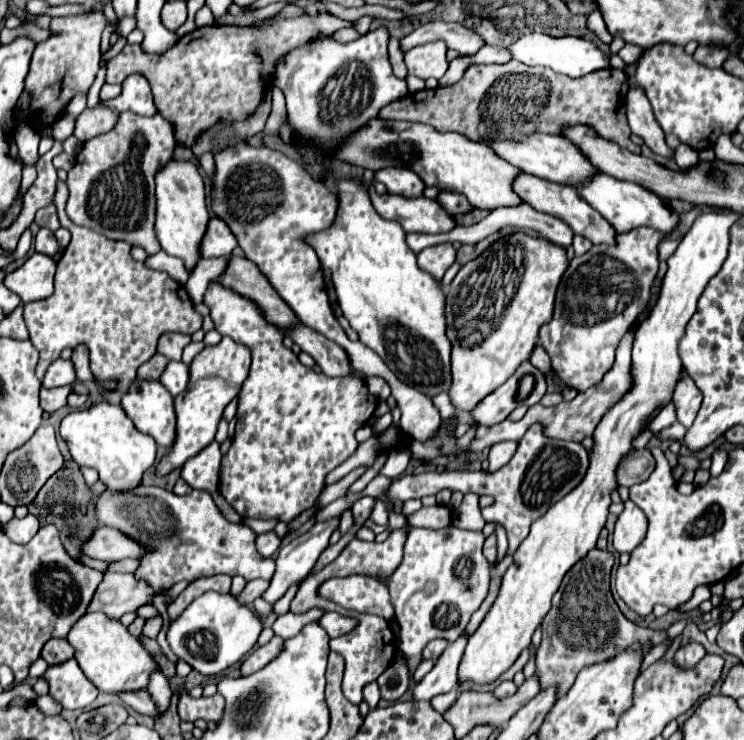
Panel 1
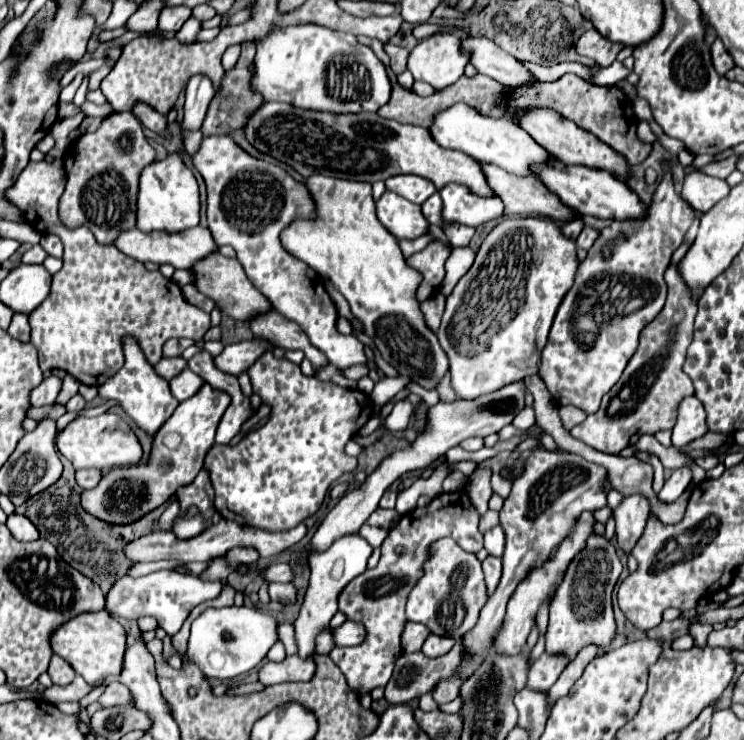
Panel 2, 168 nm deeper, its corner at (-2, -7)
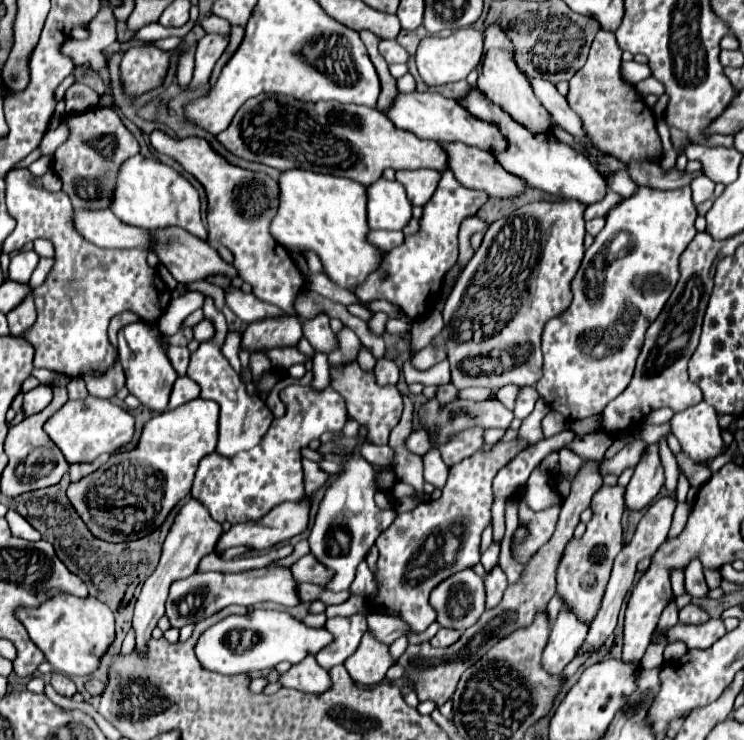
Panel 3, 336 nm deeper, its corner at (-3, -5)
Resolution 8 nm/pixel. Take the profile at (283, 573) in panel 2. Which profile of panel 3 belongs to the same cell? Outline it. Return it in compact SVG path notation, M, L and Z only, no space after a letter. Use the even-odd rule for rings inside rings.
M304 555L302 559L298 559L298 561L290 567L290 571L292 571L294 581L308 581L308 583L316 583L316 585L326 583L326 581L330 579L330 575L332 575L332 573L330 573L324 565L320 565L312 555Z

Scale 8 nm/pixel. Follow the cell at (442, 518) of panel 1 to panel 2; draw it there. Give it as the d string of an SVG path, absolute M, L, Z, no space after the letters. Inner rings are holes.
M465 489L441 493L427 507L417 507L405 513L383 541L377 567L363 571L357 575L357 579L353 579L353 583L349 583L349 587L345 587L339 599L339 611L343 611L347 619L361 621L367 627L367 639L357 646L335 646L329 657L343 671L347 683L357 693L371 691L391 679L395 661L401 655L401 635L407 623L405 603L411 589L423 577L423 563L429 557L431 543L441 537L451 537L463 551L479 553L483 549L483 535L479 533L477 525L479 513Z

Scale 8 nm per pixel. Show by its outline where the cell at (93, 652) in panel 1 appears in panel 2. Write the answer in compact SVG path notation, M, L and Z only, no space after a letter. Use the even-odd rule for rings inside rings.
M105 609L81 613L51 633L53 653L65 659L77 675L87 683L97 683L101 677L115 677L121 671L121 659L125 653L125 629Z

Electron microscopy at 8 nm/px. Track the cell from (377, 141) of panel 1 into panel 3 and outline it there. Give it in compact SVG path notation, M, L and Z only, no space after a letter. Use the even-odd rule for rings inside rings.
M264 93L248 99L232 123L218 133L234 155L246 161L270 165L280 171L306 169L348 177L364 187L382 177L382 171L392 169L434 169L446 171L446 151L440 143L418 139L414 133L398 129L384 113L364 105L344 105L338 101L304 103L288 95Z

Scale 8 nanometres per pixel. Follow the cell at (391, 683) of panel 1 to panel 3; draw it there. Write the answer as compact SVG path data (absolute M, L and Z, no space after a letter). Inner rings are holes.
M588 461L578 471L578 475L572 481L572 493L562 505L560 519L558 519L554 535L550 537L550 541L546 545L542 545L530 557L530 561L526 563L526 571L524 571L522 579L518 583L514 583L514 585L508 585L502 601L494 609L486 609L482 613L482 617L478 619L478 623L472 625L470 629L466 629L462 633L462 637L454 645L444 647L444 649L436 649L430 643L410 645L406 649L406 653L398 659L398 665L404 667L404 677L414 685L414 689L418 693L418 699L422 699L422 701L424 699L432 699L440 707L444 701L448 701L452 697L462 673L470 665L474 665L480 659L480 655L484 655L488 649L492 649L502 637L506 637L506 635L510 635L510 633L514 633L518 629L524 629L526 625L530 625L534 621L534 617L538 613L546 611L548 601L556 593L556 571L558 571L558 565L562 561L566 545L570 543L570 539L574 535L576 525L580 523L580 513L590 505L592 495L602 485L602 477L600 477L596 465L598 465L598 461Z

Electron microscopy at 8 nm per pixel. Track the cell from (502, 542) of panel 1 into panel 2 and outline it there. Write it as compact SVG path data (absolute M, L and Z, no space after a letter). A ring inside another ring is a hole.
M481 467L469 477L467 493L469 493L475 509L483 515L487 511L487 503L489 503L489 499L493 495L493 489L491 489L491 467Z

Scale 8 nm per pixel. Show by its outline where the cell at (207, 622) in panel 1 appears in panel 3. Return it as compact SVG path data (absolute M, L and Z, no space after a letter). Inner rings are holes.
M252 609L246 615L228 615L226 619L214 623L208 627L198 643L196 643L196 657L200 659L202 667L222 673L222 675L238 675L238 673L254 673L262 669L272 669L280 661L300 663L306 653L316 653L324 645L332 641L332 635L326 629L312 629L306 627L302 621L294 619L292 615L284 611L272 611L272 609ZM232 631L250 631L254 637L258 635L258 643L252 643L246 649L240 649L238 639L230 639Z

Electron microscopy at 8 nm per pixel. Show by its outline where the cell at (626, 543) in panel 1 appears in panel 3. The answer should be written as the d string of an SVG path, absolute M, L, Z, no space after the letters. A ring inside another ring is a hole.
M654 443L648 447L646 455L634 469L634 475L624 493L624 507L628 511L646 509L654 501L662 485L664 485L664 469L660 465L658 445Z

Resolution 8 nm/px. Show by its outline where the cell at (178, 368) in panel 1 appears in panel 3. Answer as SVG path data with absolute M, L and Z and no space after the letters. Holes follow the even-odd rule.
M178 377L176 383L174 383L174 389L172 389L172 395L170 395L170 409L176 409L180 407L182 403L186 401L192 401L200 395L200 389L198 389L198 383L196 381L190 381L188 377Z

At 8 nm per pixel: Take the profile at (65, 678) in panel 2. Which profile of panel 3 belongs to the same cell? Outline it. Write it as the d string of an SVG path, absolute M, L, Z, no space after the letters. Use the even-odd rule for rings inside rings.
M52 673L52 679L50 679L50 685L64 697L72 697L76 693L76 685L70 677L62 675L62 673Z

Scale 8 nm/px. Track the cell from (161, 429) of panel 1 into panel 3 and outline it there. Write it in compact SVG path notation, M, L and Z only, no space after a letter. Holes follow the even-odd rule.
M142 321L130 323L118 331L118 353L120 353L120 363L126 375L126 389L144 407L150 407L154 411L166 411L172 385L178 375L174 367L170 365L158 337L160 337L160 331L156 325L142 325Z

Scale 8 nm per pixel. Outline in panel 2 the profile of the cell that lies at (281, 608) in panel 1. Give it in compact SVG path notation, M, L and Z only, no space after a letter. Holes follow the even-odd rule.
M377 509L371 517L369 517L369 525L377 525L377 527L385 527L391 529L393 523L399 519L399 515L395 511L387 511L387 509Z

